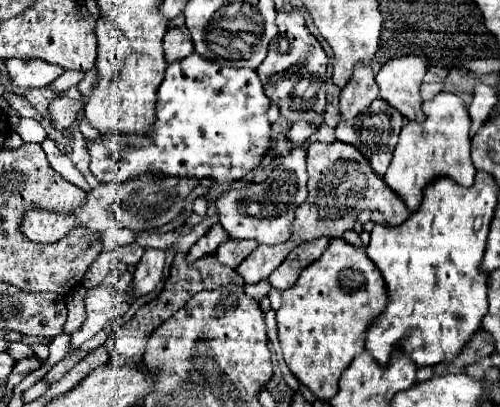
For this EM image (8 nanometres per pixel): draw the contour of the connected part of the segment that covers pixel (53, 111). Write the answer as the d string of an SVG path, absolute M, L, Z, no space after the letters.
M58 95L50 101L48 105L48 115L50 115L50 121L54 125L56 131L62 131L66 137L70 137L72 133L72 125L78 117L78 111L80 111L80 101L74 101L66 95Z

